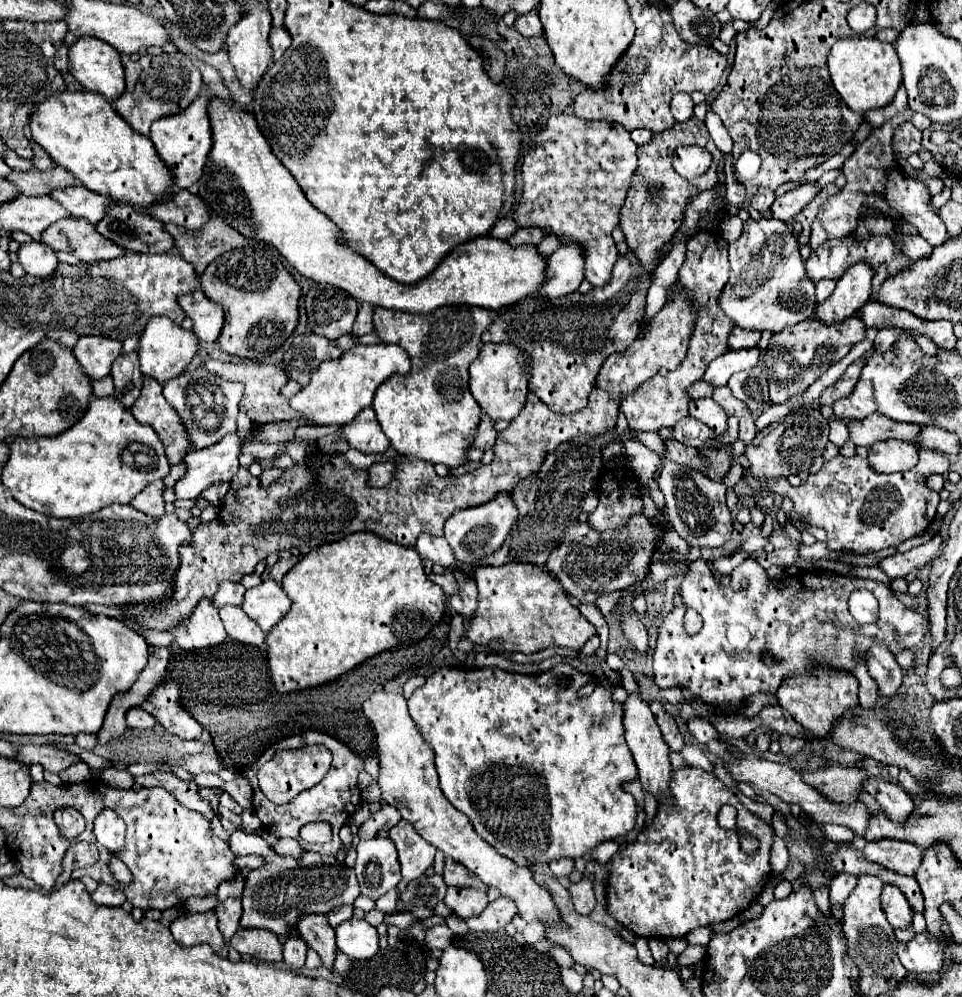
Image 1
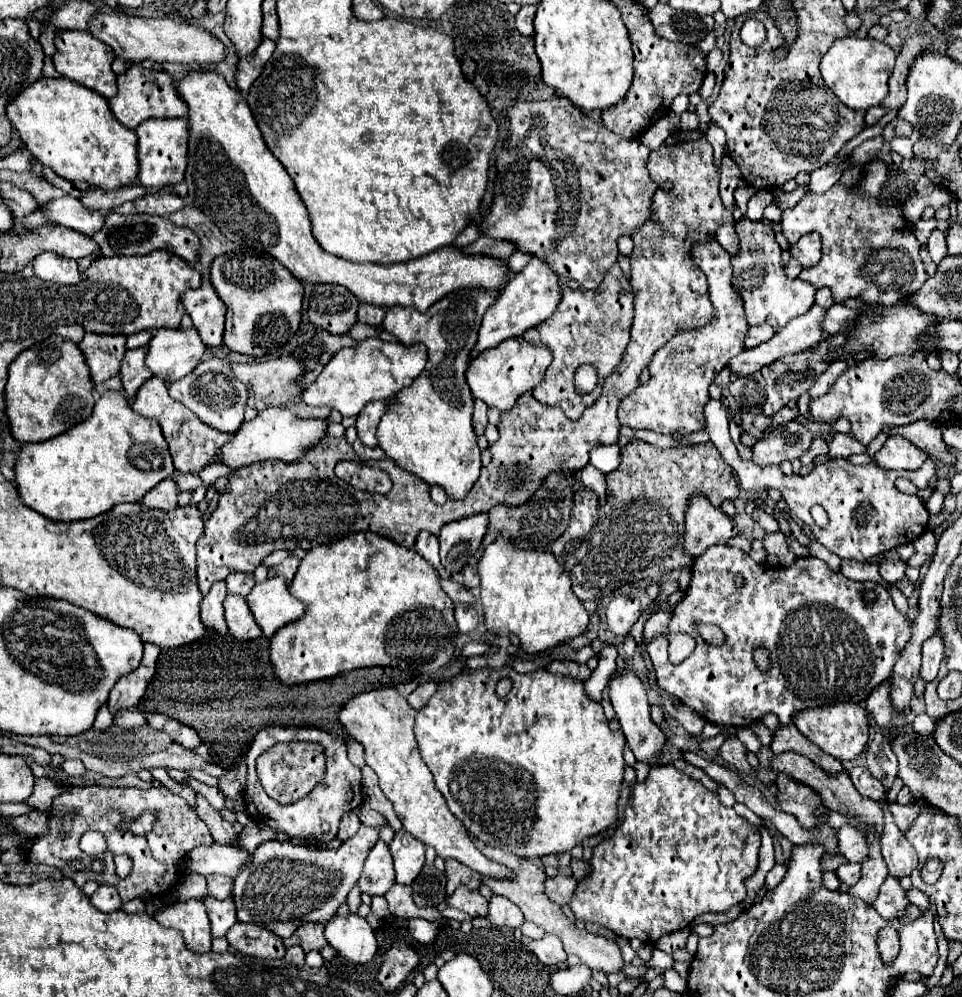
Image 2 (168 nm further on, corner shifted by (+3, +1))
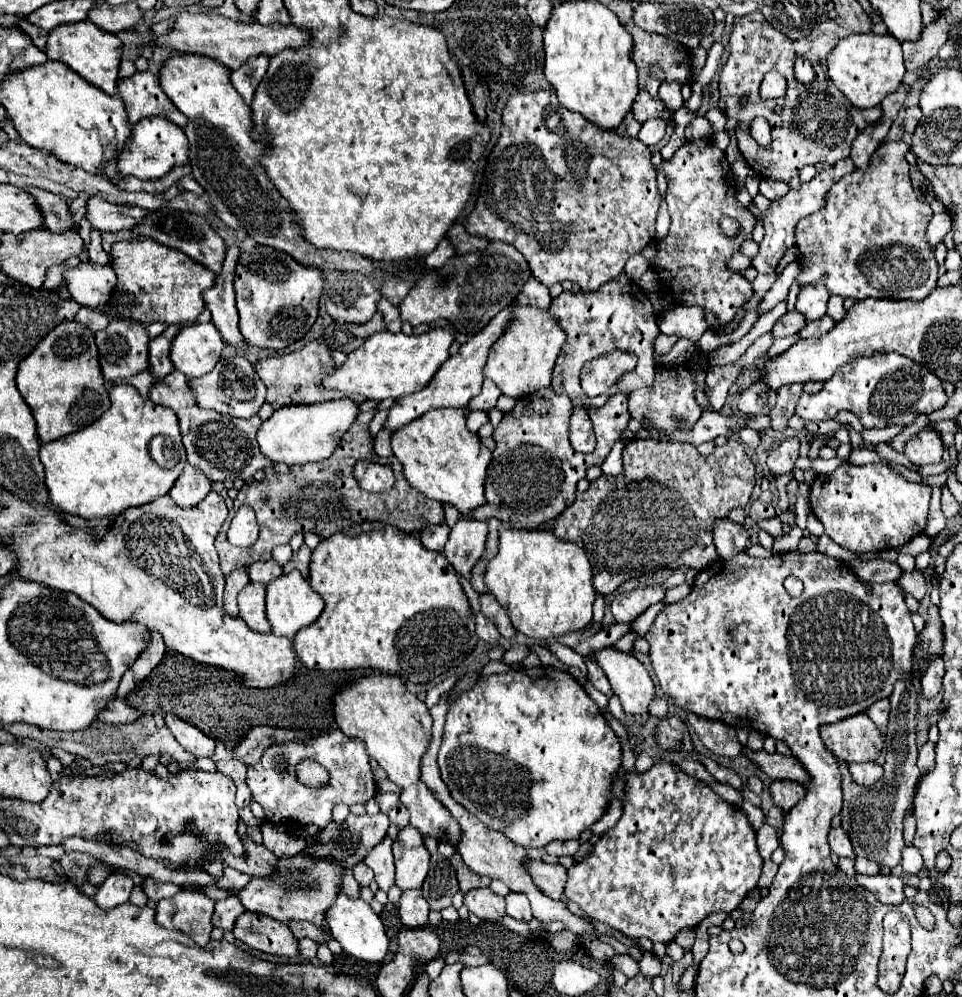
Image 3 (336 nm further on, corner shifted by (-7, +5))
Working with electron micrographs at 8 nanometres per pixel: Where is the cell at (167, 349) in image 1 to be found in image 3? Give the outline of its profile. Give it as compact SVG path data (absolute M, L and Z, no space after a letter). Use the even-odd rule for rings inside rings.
M211 322L183 326L171 342L171 362L187 378L203 376L215 368L225 344Z

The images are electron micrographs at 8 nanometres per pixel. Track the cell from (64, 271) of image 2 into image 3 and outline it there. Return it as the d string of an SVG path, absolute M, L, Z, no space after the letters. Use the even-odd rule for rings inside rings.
M87 260L79 262L73 268L67 266L63 272L63 282L75 302L103 310L109 304L117 278L111 264L103 266Z

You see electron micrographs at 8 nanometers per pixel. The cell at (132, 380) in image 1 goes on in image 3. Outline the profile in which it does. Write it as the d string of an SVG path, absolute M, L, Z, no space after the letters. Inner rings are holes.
M167 328L161 336L153 338L149 342L149 372L155 378L163 378L169 372L173 372L173 364L169 360L169 348L171 348L171 340L175 338L179 328Z

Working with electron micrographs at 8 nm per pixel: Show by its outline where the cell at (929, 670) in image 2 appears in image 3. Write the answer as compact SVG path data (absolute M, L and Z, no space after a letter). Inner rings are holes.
M933 656L927 670L921 672L921 692L925 698L933 698L939 694L943 676L945 676L945 660L943 656Z

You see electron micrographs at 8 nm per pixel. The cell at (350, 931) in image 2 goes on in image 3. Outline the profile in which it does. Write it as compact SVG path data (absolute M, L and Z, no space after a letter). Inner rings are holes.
M343 892L339 894L337 902L327 910L327 926L333 934L333 938L343 946L343 950L347 954L351 954L357 960L365 960L365 962L381 962L387 954L389 948L389 940L385 934L385 926L379 920L379 916L371 910L371 906L367 902L359 900L349 900Z

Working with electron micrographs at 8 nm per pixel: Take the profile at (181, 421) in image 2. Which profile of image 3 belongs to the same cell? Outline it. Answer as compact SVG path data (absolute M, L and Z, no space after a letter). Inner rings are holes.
M175 370L163 380L157 380L149 390L149 398L155 404L167 406L177 414L181 436L183 436L183 446L187 450L187 462L199 468L209 480L213 482L223 482L225 478L227 480L235 480L235 478L249 480L259 468L265 468L271 464L259 452L259 446L255 440L255 434L261 426L261 418L253 416L249 420L241 420L241 418L223 416L219 412L199 408L187 388L187 378L181 372Z

